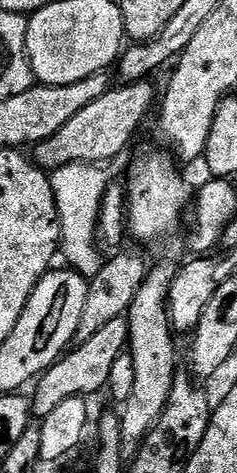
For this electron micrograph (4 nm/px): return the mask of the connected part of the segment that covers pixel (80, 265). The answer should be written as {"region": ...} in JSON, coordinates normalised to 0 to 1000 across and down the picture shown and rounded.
{"region":[[[557,307],[523,311],[473,338],[435,347],[291,345],[283,351],[228,357],[211,366],[219,410],[236,423],[241,450],[253,457],[257,512],[249,529],[262,541],[295,556],[312,573],[380,592],[418,575],[439,558],[439,543],[418,529],[409,495],[414,452],[426,448],[426,427],[456,400],[506,370],[540,362],[570,336]]]}

